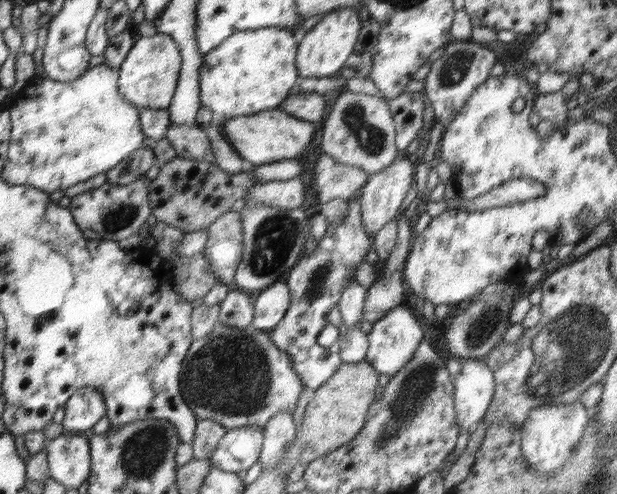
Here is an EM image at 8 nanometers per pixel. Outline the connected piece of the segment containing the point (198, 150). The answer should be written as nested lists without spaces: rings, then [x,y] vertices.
[[[171,121],[165,137],[174,147],[177,157],[198,160],[199,162],[214,162],[213,151],[208,144],[204,127],[183,126]]]

